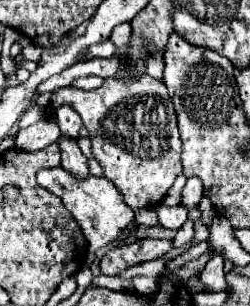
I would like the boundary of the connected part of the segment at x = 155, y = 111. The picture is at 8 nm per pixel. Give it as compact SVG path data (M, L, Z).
M142 75L130 83L104 79L102 87L94 91L82 91L70 85L52 93L46 111L56 111L60 105L70 105L82 117L96 161L104 169L106 179L122 193L128 207L156 207L164 199L166 191L182 173L182 141L174 105L162 81L150 75Z

